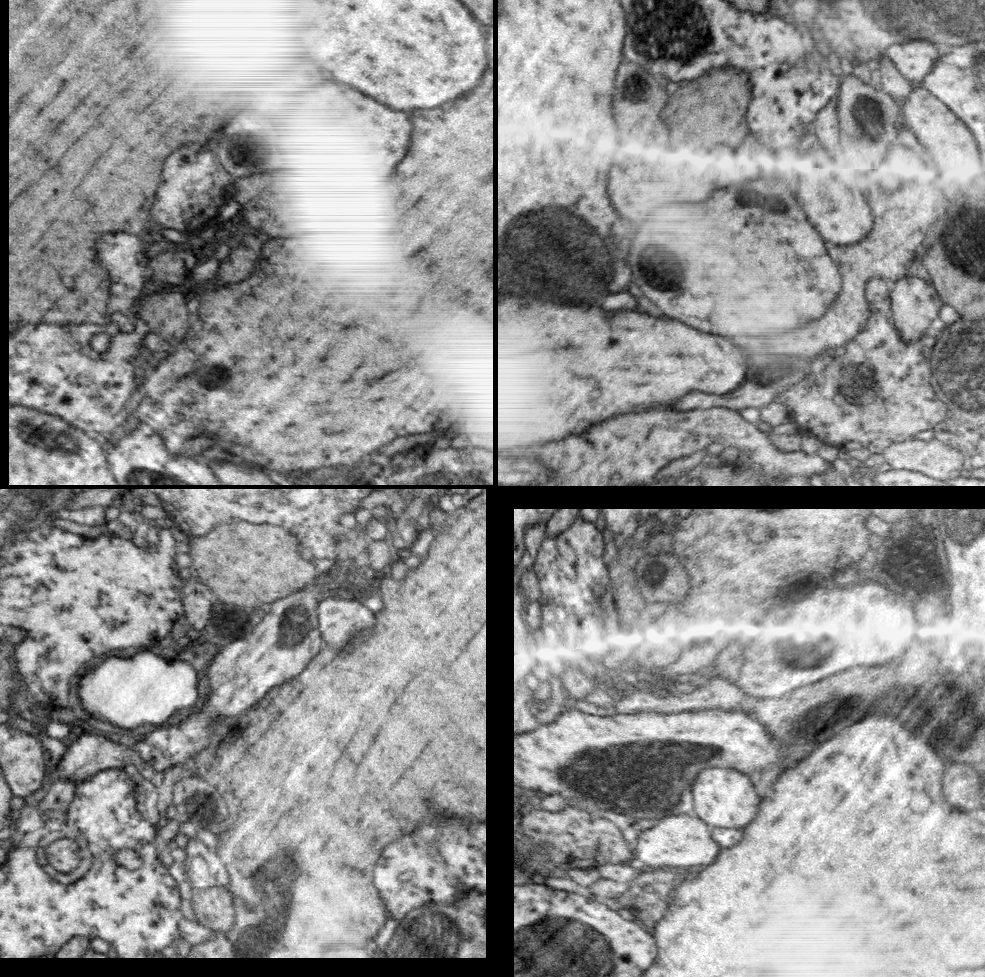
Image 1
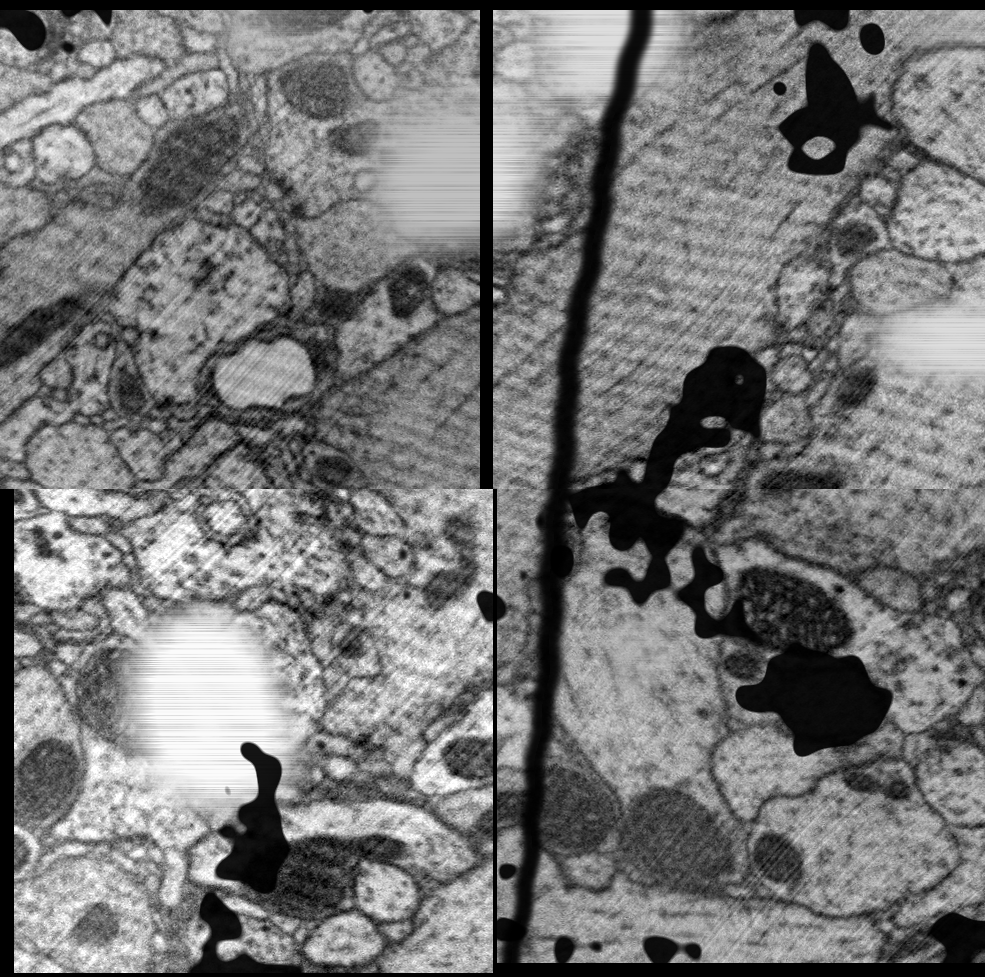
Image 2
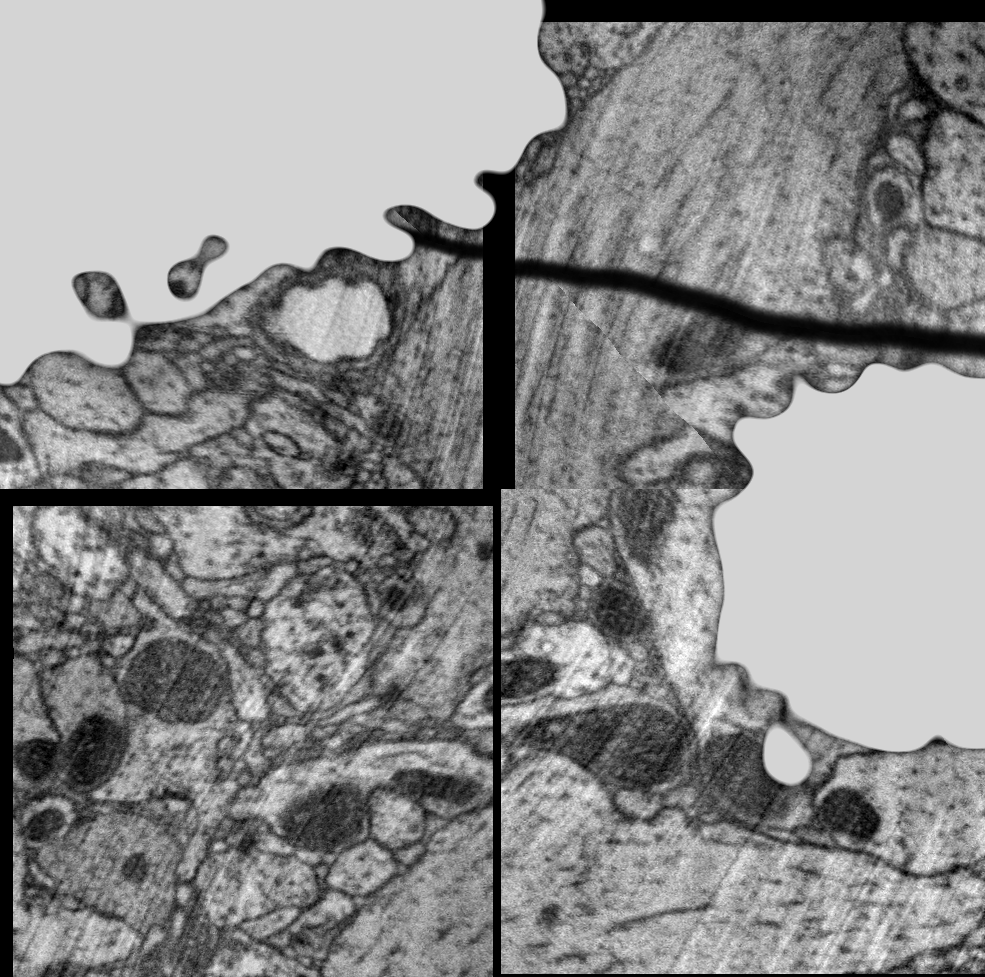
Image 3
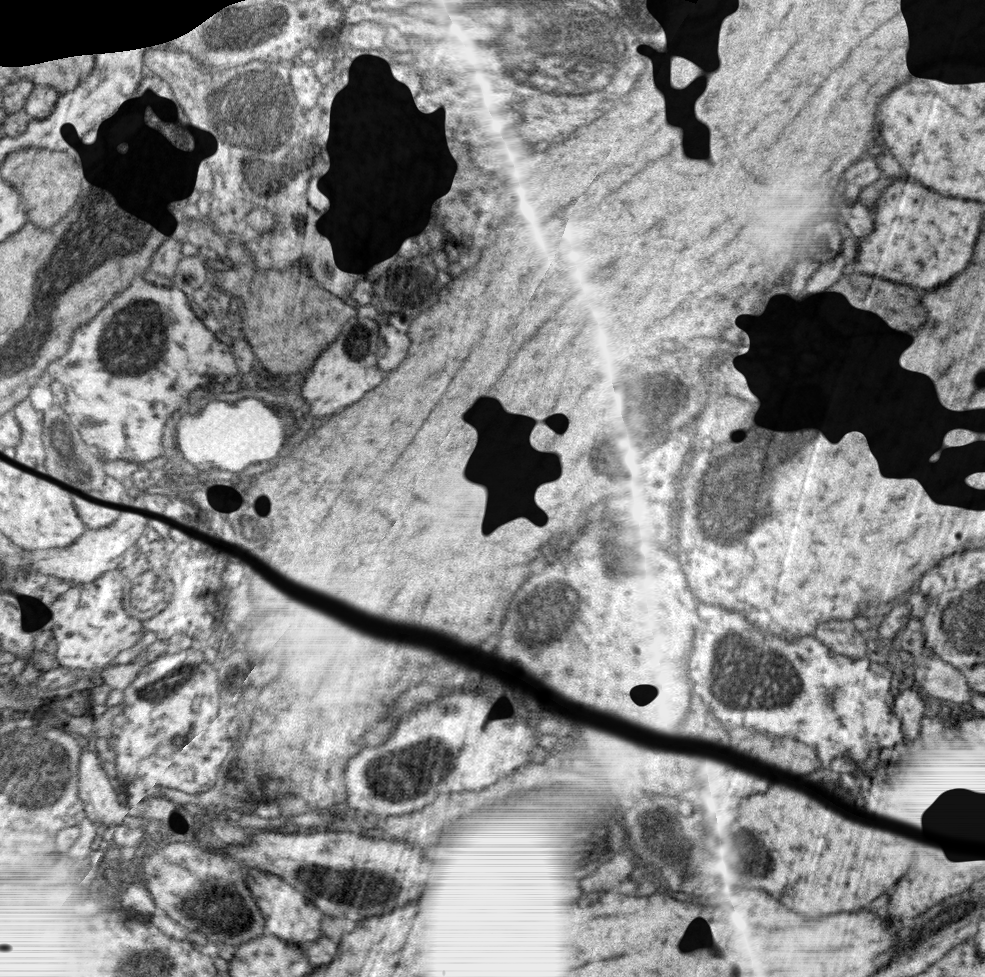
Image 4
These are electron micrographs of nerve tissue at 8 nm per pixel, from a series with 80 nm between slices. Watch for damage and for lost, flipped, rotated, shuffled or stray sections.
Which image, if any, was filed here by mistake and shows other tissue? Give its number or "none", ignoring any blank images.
none

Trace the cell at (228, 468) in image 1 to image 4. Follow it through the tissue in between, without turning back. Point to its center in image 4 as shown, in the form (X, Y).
(843, 637)

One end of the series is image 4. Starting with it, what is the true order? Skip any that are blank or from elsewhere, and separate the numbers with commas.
4, 3, 2, 1

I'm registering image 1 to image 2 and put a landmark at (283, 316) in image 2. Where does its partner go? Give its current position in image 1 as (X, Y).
(174, 631)

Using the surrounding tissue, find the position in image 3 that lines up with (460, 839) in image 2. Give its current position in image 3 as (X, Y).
(478, 771)

